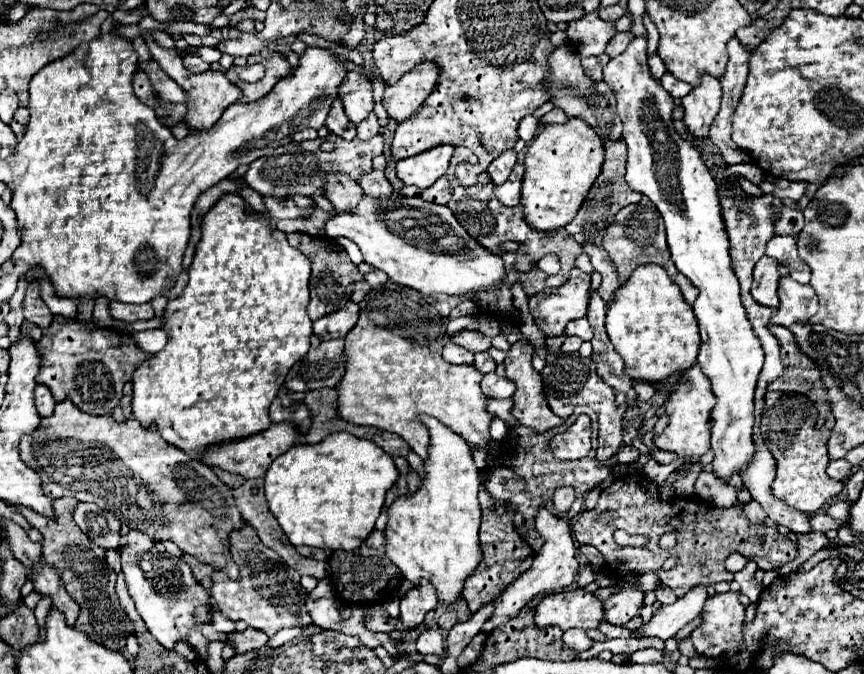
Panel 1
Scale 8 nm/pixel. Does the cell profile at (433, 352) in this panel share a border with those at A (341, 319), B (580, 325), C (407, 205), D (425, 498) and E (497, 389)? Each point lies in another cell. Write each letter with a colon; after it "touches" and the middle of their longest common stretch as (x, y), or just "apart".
A: touches (356, 323)
B: apart
C: touches (408, 287)
D: touches (446, 426)
E: touches (482, 389)

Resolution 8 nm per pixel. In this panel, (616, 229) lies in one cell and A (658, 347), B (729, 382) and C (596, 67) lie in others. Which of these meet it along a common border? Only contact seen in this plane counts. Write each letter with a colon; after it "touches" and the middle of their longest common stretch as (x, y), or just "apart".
A: touches (667, 275)
B: touches (669, 248)
C: apart

